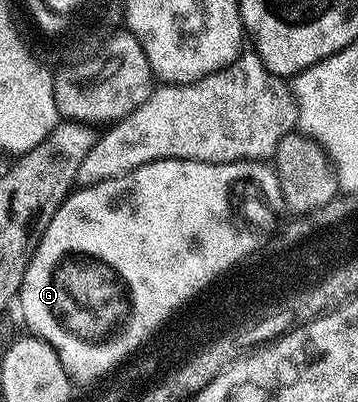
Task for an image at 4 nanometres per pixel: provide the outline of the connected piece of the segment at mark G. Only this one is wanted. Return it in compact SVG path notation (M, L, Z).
M154 160L120 178L112 178L99 184L87 184L71 191L60 210L56 210L52 222L48 222L48 230L44 230L44 238L32 254L32 262L28 262L28 270L24 274L24 282L18 292L16 304L17 307L22 307L21 323L50 340L53 349L59 349L66 368L70 368L72 378L87 380L93 378L94 372L109 370L110 364L115 364L119 357L134 348L136 340L145 331L150 331L152 325L158 324L170 313L170 308L187 301L191 297L190 292L196 294L196 290L202 288L202 284L206 284L206 280L210 280L214 272L222 272L222 268L229 266L230 260L238 260L242 252L250 252L250 248L254 248L254 240L234 232L228 219L230 210L224 210L224 196L236 185L234 176L236 172L231 167L203 166L198 160Z

